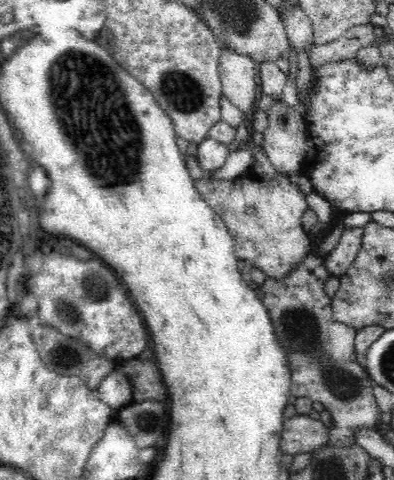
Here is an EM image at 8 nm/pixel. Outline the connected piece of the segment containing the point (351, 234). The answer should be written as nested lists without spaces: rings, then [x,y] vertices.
[[[364,227],[344,229],[336,249],[328,257],[322,257],[322,263],[326,271],[332,273],[332,277],[342,277],[348,271],[348,267],[356,259],[356,253],[362,245],[362,237],[364,237]]]

